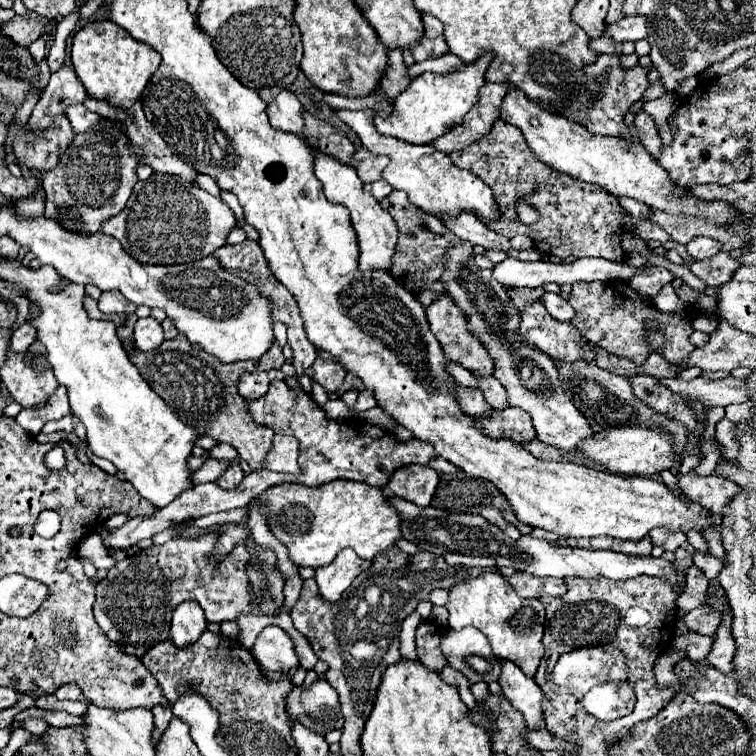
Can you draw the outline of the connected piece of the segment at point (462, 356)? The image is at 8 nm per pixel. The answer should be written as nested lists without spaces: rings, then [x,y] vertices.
[[[442,294],[438,300],[434,300],[428,308],[426,308],[426,318],[428,318],[428,324],[430,324],[430,330],[432,334],[436,336],[436,340],[442,344],[444,348],[444,354],[448,360],[464,366],[466,370],[474,372],[476,376],[480,378],[486,378],[486,376],[492,376],[494,374],[494,362],[490,358],[490,354],[486,352],[484,346],[480,346],[480,340],[476,334],[470,332],[468,328],[468,316],[462,308],[458,308],[450,296]]]

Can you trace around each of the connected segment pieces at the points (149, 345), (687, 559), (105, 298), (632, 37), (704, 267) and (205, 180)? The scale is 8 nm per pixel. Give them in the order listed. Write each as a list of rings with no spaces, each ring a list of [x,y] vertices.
[[[152,316],[138,318],[136,328],[134,328],[134,344],[136,344],[136,348],[140,348],[142,352],[150,352],[150,350],[156,350],[162,342],[164,342],[162,326]]]
[[[678,548],[676,550],[676,562],[674,562],[674,566],[676,566],[676,570],[680,570],[680,576],[684,576],[684,570],[690,564],[692,564],[692,554],[688,550],[684,550],[684,548]]]
[[[110,290],[110,292],[102,292],[100,300],[98,300],[98,308],[104,312],[104,314],[130,314],[136,310],[136,304],[128,302],[118,290]]]
[[[626,16],[616,24],[608,26],[608,34],[612,34],[618,42],[636,42],[648,36],[648,18],[646,16]]]
[[[718,252],[716,256],[708,258],[708,260],[694,260],[694,262],[684,262],[690,272],[704,280],[706,286],[720,286],[724,282],[728,282],[734,274],[734,270],[737,270],[742,266],[742,262],[738,258],[732,258],[730,252]]]
[[[198,174],[198,186],[200,188],[204,188],[206,192],[210,192],[212,196],[220,196],[220,186],[218,186],[218,182],[214,182],[214,178],[210,178],[210,176],[204,176],[204,174]]]

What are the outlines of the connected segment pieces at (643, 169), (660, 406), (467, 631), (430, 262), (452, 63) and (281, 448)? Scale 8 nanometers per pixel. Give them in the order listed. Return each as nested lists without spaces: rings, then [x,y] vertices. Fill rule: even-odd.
[[[520,88],[508,90],[502,100],[500,118],[516,126],[536,158],[556,168],[558,172],[570,174],[572,178],[582,182],[598,184],[614,196],[628,196],[668,214],[700,216],[714,224],[736,224],[736,210],[732,210],[732,206],[722,202],[696,202],[694,198],[690,198],[684,188],[672,184],[668,172],[660,164],[656,164],[654,158],[650,158],[644,146],[628,146],[624,138],[600,138],[582,124],[536,106],[536,102],[528,100]]]
[[[632,374],[632,376],[626,376],[626,380],[630,382],[634,396],[642,404],[646,404],[658,414],[664,414],[676,422],[682,422],[689,431],[696,430],[696,418],[692,418],[692,410],[688,410],[688,406],[680,406],[680,402],[676,402],[676,394],[668,390],[668,386],[660,384],[656,376]]]
[[[464,628],[464,630],[448,630],[446,636],[442,638],[442,654],[446,656],[448,662],[452,662],[452,666],[456,670],[460,670],[470,682],[496,682],[500,678],[502,666],[500,660],[492,654],[490,642],[488,638],[476,630],[476,628]],[[468,656],[482,656],[492,664],[492,670],[488,674],[480,674],[476,672],[470,664],[468,664]]]
[[[392,190],[382,200],[382,208],[394,218],[394,222],[400,230],[398,246],[396,246],[396,252],[392,256],[390,274],[396,278],[396,282],[400,286],[404,286],[408,292],[412,292],[416,296],[422,290],[426,290],[434,280],[440,278],[440,274],[445,270],[444,256],[448,254],[450,248],[460,246],[462,240],[450,228],[446,228],[440,218],[432,218],[430,214],[424,214],[422,210],[416,210],[408,202],[408,196],[400,190]]]
[[[446,52],[442,56],[436,56],[436,58],[428,58],[424,62],[416,62],[414,66],[408,68],[408,76],[410,78],[416,78],[424,72],[434,72],[434,74],[450,74],[450,72],[456,72],[460,68],[460,64],[464,64],[458,56],[454,56],[452,52]]]
[[[274,436],[272,450],[268,452],[268,458],[264,460],[264,468],[274,472],[292,472],[300,474],[298,466],[298,440],[292,436]]]

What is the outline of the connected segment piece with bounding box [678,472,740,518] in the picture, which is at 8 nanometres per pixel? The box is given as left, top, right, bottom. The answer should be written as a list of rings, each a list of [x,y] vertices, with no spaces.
[[[688,472],[684,476],[678,474],[678,484],[690,502],[704,506],[704,510],[708,510],[710,514],[720,516],[720,518],[724,518],[724,506],[736,494],[740,494],[740,486],[736,482],[716,476],[716,474],[712,474],[708,478],[700,478],[692,472]]]

